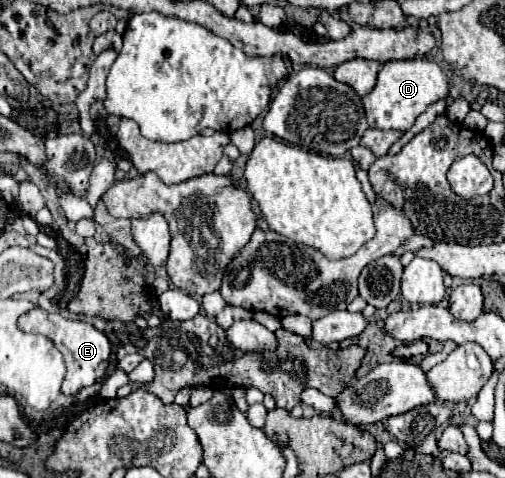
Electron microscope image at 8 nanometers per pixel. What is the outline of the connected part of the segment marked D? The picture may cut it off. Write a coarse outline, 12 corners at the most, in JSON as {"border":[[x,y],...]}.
{"border":[[427,58],[383,64],[363,96],[371,128],[405,132],[449,96]]}

